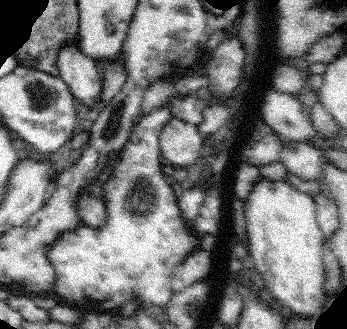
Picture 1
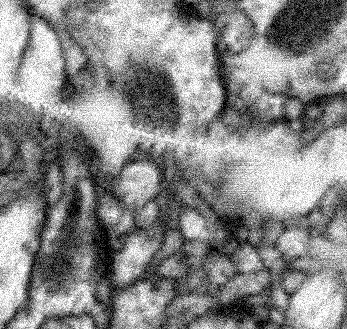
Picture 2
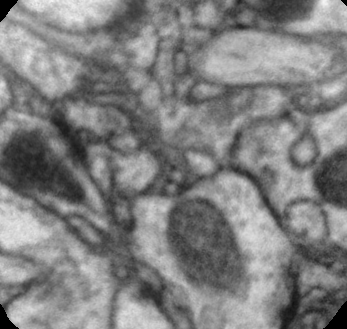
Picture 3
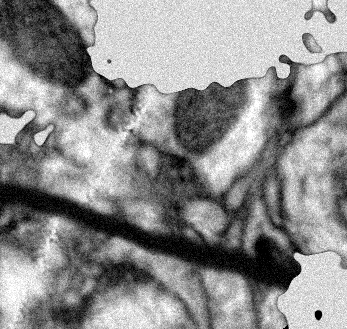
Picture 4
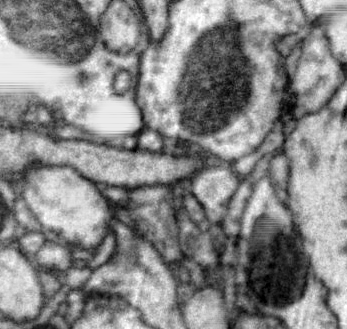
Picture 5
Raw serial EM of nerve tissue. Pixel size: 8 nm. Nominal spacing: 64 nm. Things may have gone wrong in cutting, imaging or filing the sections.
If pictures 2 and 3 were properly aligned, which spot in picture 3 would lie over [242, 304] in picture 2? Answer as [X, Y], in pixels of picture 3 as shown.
[136, 9]

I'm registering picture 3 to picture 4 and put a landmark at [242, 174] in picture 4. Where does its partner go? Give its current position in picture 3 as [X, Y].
[130, 228]

